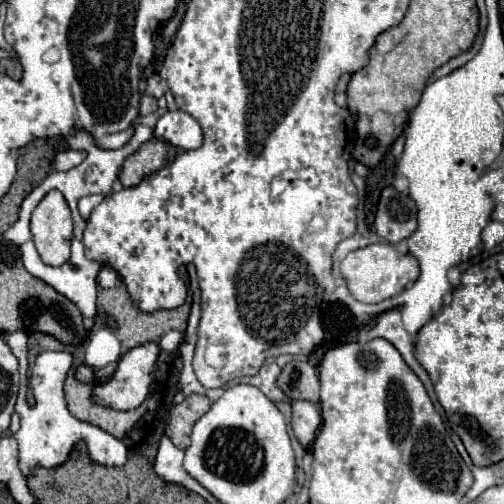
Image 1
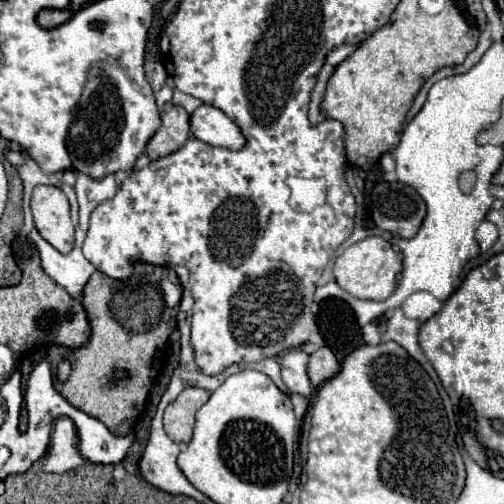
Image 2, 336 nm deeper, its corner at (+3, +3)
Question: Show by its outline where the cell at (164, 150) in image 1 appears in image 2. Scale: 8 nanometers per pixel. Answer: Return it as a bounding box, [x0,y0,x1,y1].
[147,106,191,160]

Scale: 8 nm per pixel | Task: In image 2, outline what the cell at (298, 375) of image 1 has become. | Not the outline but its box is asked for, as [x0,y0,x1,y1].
[309,346,339,388]

